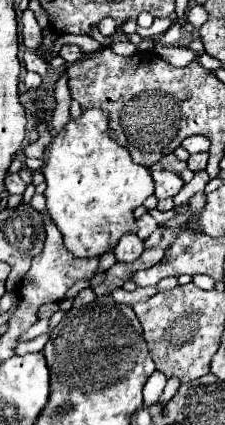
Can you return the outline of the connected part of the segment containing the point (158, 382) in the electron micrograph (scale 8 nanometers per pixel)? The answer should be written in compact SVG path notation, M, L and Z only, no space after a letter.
M155 372L155 374L149 378L149 382L145 384L145 390L143 390L145 406L151 406L151 404L155 404L155 402L159 400L159 396L161 396L161 392L163 392L163 388L165 388L165 382L167 382L167 378L165 378L161 372Z

